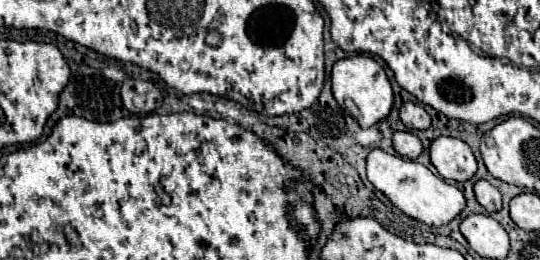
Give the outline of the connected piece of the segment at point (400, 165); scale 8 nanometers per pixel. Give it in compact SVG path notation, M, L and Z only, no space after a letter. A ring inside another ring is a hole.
M370 150L366 156L366 176L370 184L380 190L398 210L428 226L444 226L466 208L466 198L456 186L432 174L424 164L388 154L384 150Z

